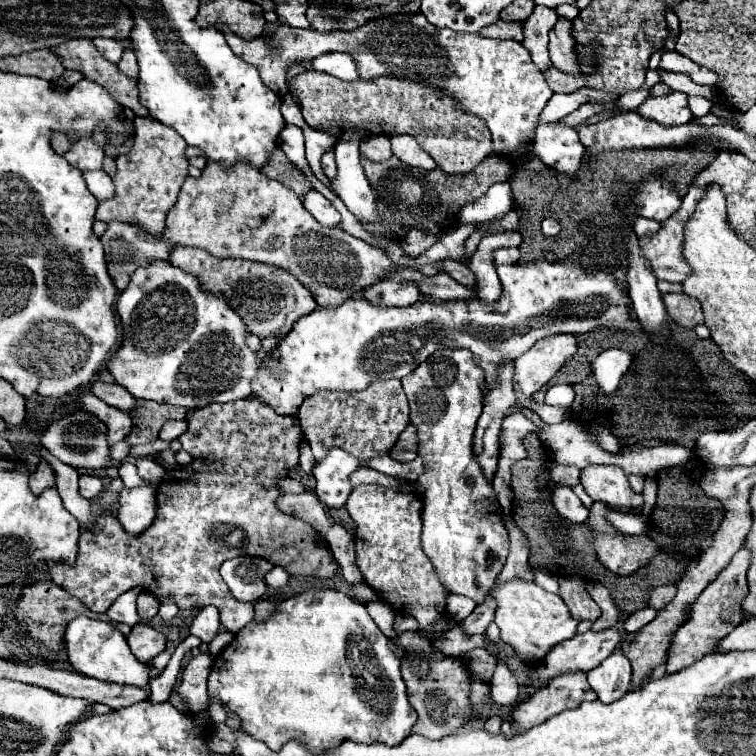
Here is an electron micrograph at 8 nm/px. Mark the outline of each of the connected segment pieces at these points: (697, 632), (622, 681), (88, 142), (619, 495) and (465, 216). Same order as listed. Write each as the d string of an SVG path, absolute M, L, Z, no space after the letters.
M743 543L741 549L733 555L731 563L717 575L713 583L709 583L709 587L699 595L697 603L693 603L691 617L681 625L681 631L677 631L677 635L673 637L673 643L669 647L669 657L665 663L667 673L687 667L697 659L701 659L701 655L711 653L713 643L717 643L717 639L725 637L729 631L733 631L733 627L737 627L743 621L741 605L745 601L745 595L749 593L749 587L747 587L749 565L751 565L751 549L745 547Z
M613 651L605 661L587 673L591 689L603 703L617 701L629 691L631 665L621 651Z
M81 137L63 157L77 169L101 169L103 155L103 149L93 141L93 137Z
M589 465L581 471L581 485L593 501L601 501L617 511L631 515L643 515L643 493L635 493L627 481L627 475L617 465Z
M495 183L487 193L477 197L475 201L465 203L459 210L458 222L469 225L483 225L495 221L513 209L513 193L509 183Z

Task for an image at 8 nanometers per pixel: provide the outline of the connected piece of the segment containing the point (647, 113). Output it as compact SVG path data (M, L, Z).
M669 91L667 95L661 95L661 97L647 97L639 105L637 113L643 119L651 119L667 127L683 125L693 119L689 105L687 105L687 95L677 93L677 91Z

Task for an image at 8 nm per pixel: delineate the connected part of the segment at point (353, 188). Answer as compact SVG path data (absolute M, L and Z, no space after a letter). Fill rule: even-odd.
M353 137L345 143L337 143L335 159L339 171L337 171L337 179L333 181L333 191L359 221L364 219L373 223L379 215L377 215L373 189L359 163L359 145L361 145L361 137Z

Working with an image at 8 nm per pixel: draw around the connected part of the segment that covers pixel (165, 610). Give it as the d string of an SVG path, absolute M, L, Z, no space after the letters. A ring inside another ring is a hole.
M165 599L165 601L161 601L161 607L159 607L159 615L165 619L165 621L169 621L169 619L173 619L175 615L177 615L177 605L171 601L171 599Z

